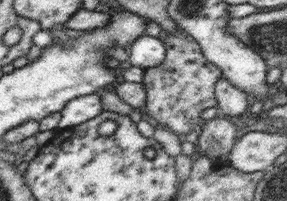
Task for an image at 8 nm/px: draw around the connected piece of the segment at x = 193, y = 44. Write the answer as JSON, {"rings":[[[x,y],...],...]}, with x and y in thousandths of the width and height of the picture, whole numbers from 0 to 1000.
{"rings":[[[631,144],[582,169],[571,224],[575,299],[502,353],[495,423],[509,453],[512,567],[547,597],[551,632],[672,687],[672,632],[700,607],[700,562],[728,532],[760,527],[746,428],[774,393],[774,358],[711,284],[686,199]]]}

